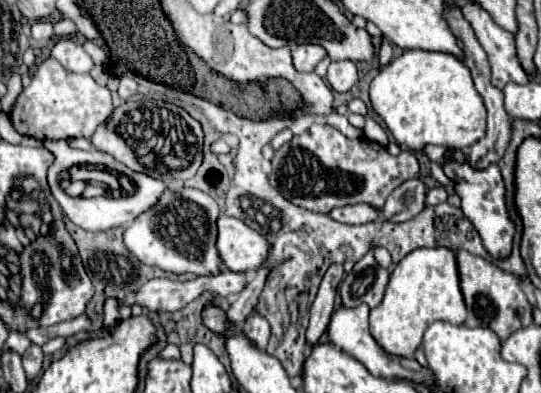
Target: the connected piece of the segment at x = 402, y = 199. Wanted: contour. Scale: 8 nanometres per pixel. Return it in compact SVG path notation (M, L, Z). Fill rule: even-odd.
M418 177L408 179L396 191L392 191L392 195L388 197L386 205L382 207L382 219L392 221L392 223L408 221L424 209L424 205L426 205L424 201L426 201L424 183Z

